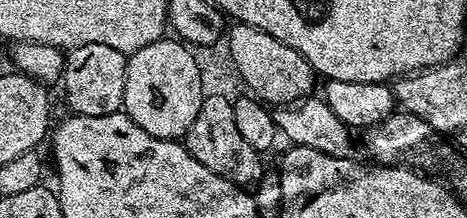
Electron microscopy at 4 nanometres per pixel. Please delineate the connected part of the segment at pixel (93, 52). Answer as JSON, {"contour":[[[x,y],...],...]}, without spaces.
{"contour":[[[82,44],[64,56],[63,101],[72,114],[82,116],[110,116],[121,113],[126,92],[126,64],[128,55],[109,48],[107,44]]]}

